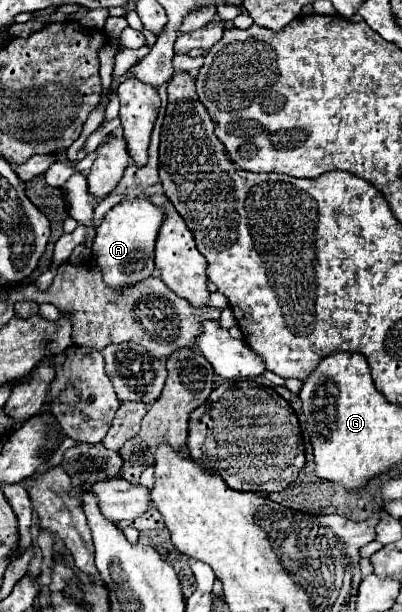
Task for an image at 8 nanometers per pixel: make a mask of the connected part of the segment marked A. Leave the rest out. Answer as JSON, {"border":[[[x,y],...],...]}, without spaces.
{"border":[[[137,197],[123,199],[105,215],[101,225],[97,227],[93,255],[99,267],[103,269],[103,279],[107,285],[119,287],[119,285],[139,283],[153,273],[155,239],[159,235],[163,219],[165,219],[165,211],[161,207],[155,207],[151,199],[137,199]]]}

